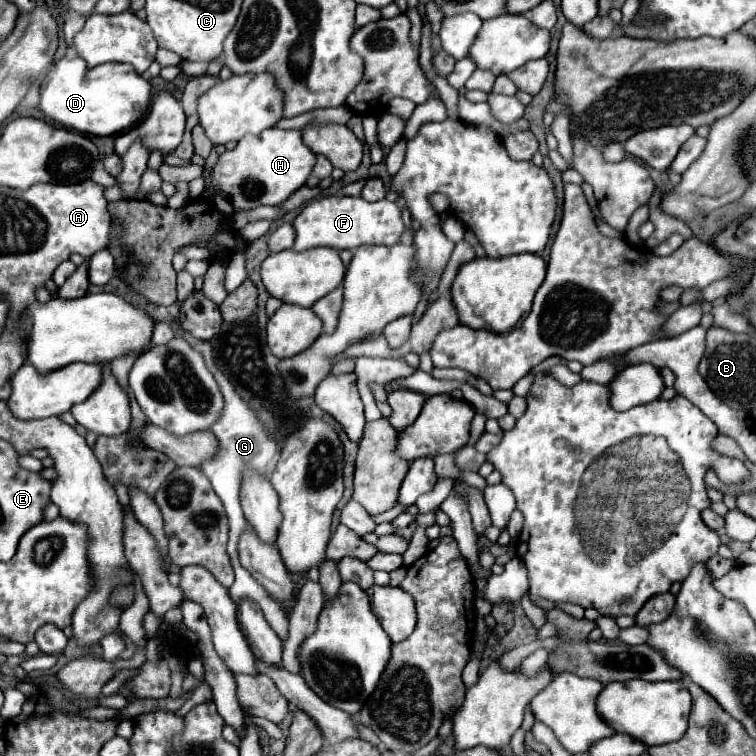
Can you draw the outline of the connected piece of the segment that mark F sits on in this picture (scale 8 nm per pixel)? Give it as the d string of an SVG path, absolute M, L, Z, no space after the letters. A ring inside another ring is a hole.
M324 196L310 200L304 210L294 220L296 242L294 250L310 250L318 246L336 250L354 250L358 246L394 246L400 242L404 232L404 222L396 202L380 200L366 202L360 196Z

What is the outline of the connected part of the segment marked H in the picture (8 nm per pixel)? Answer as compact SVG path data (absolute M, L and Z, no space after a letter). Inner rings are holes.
M268 128L258 136L244 136L234 150L226 150L212 170L212 184L228 196L236 210L280 204L290 198L314 168L316 154L302 142L300 130Z

